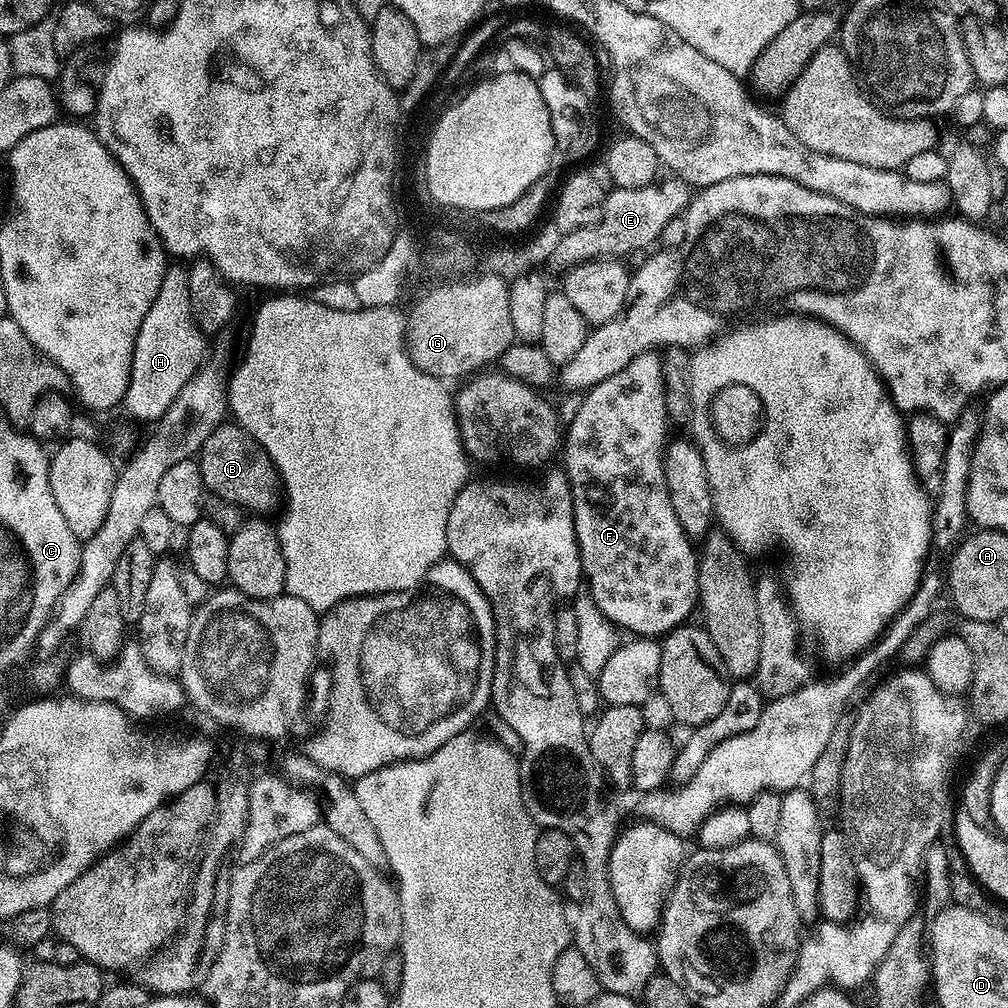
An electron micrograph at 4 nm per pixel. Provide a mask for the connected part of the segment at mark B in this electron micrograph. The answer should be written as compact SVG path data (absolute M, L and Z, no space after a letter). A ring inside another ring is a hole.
M219 424L200 447L198 463L204 487L211 495L224 496L231 504L252 514L268 514L264 512L272 512L276 507L281 507L282 481L276 463L268 457L262 445L239 424Z

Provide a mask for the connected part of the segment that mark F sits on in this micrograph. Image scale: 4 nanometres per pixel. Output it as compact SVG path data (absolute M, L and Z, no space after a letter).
M647 350L640 354L637 357L634 357L632 361L622 370L618 370L616 374L612 377L606 378L605 381L598 382L597 385L594 385L592 388L587 389L583 393L584 401L576 408L576 413L572 416L572 421L568 424L568 437L566 435L562 440L562 450L564 448L564 465L562 465L563 471L566 473L568 478L568 484L572 487L572 505L574 506L574 526L576 527L576 541L580 547L580 566L582 569L583 579L586 581L587 591L594 598L594 602L598 606L598 610L602 610L602 614L606 614L606 618L612 621L613 625L617 629L625 628L628 631L628 634L635 634L640 638L660 638L665 634L672 631L674 628L679 628L685 623L684 620L692 612L692 604L694 608L694 601L697 599L697 588L696 588L696 570L697 570L697 561L698 561L698 552L697 549L692 549L690 538L685 535L682 530L680 523L678 522L678 516L674 514L674 506L670 506L670 494L666 490L666 478L664 477L664 450L666 447L666 439L664 440L664 435L667 434L668 428L670 429L670 421L668 415L666 414L666 394L664 393L664 361L662 359L661 353L656 350Z

